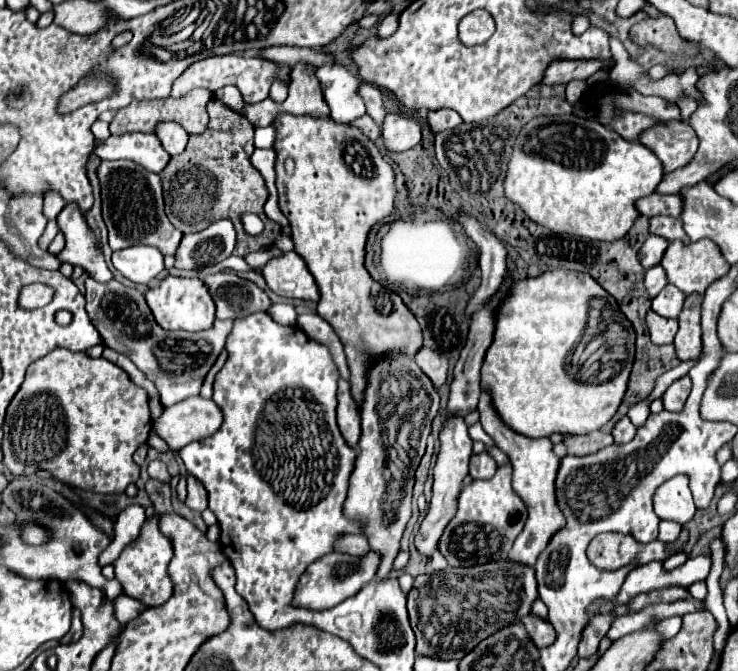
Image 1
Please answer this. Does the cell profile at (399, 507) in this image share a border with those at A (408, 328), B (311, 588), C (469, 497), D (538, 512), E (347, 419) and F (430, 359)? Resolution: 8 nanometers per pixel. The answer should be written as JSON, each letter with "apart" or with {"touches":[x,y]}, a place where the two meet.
{"A":{"touches":[374,365]},"B":{"touches":[380,560]},"C":"apart","D":"apart","E":{"touches":[360,428]},"F":{"touches":[425,373]}}

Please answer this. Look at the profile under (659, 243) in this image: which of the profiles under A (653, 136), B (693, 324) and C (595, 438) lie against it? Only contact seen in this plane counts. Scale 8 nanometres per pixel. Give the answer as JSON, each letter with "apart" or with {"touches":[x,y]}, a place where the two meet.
{"A":"apart","B":"apart","C":"apart"}

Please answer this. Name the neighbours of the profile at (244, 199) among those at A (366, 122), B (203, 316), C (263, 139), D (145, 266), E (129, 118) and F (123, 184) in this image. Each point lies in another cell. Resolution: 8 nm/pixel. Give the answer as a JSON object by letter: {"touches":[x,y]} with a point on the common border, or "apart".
{"A":"apart","B":"apart","C":{"touches":[253,139]},"D":"apart","E":{"touches":[208,119]},"F":{"touches":[165,207]}}

